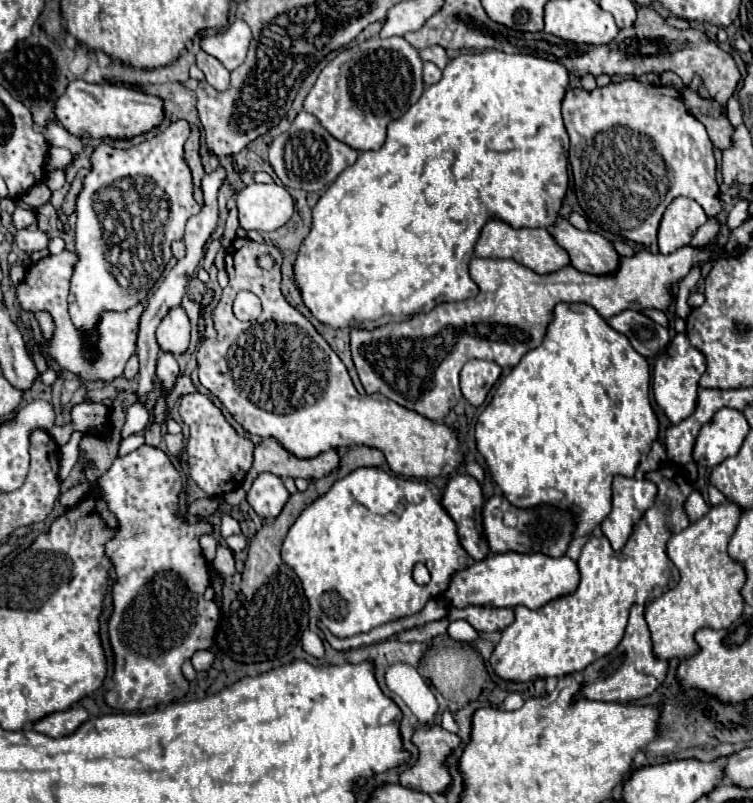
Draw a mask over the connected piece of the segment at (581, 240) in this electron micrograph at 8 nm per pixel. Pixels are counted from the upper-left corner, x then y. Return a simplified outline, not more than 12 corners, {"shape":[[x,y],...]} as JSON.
{"shape":[[563,218],[551,236],[587,274],[617,270],[619,254],[601,234]]}

